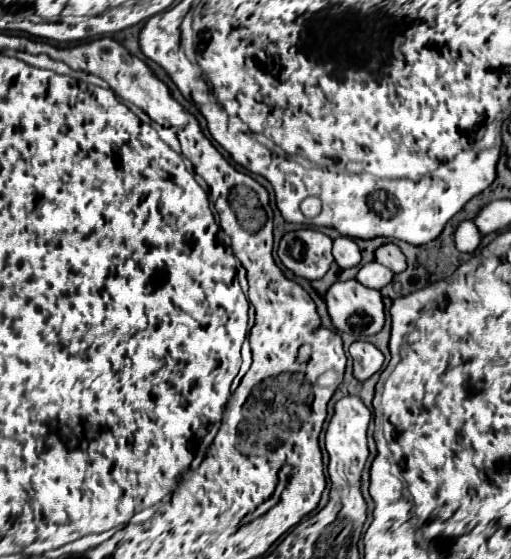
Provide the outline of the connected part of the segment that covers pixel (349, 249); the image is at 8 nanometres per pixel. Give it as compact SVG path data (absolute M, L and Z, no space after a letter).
M345 236L333 242L333 256L341 268L353 268L353 266L359 266L361 262L359 246L351 238L345 238Z

